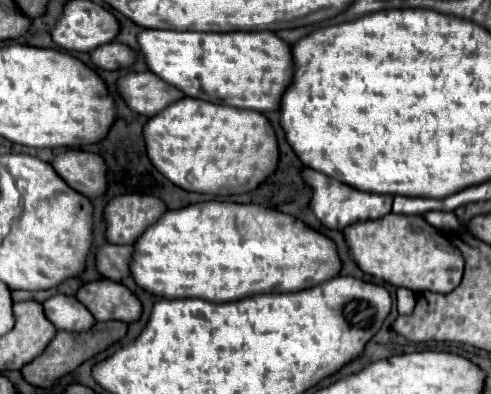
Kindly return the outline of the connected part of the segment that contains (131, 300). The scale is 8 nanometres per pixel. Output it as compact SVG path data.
M101 278L83 284L77 290L77 300L95 316L95 320L121 320L135 322L141 316L141 302L119 282Z

